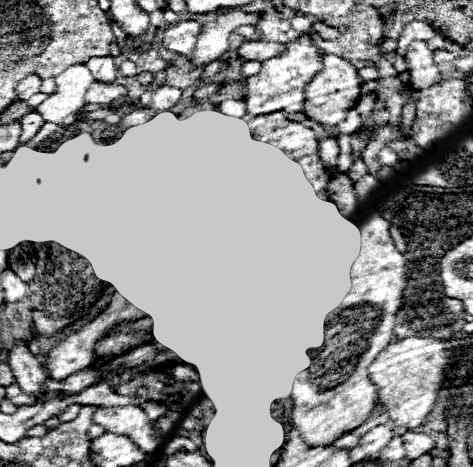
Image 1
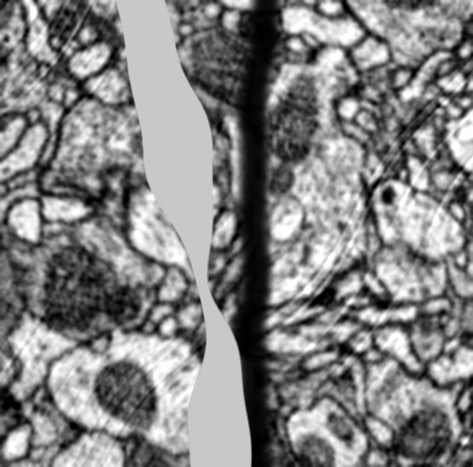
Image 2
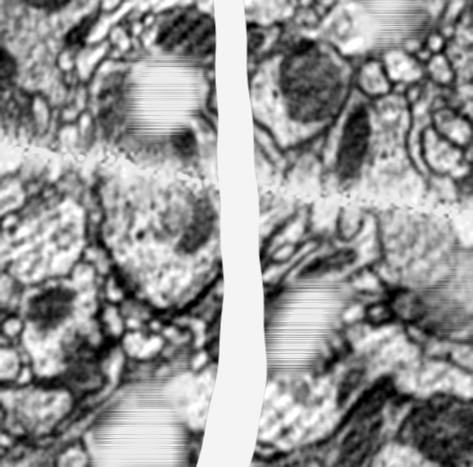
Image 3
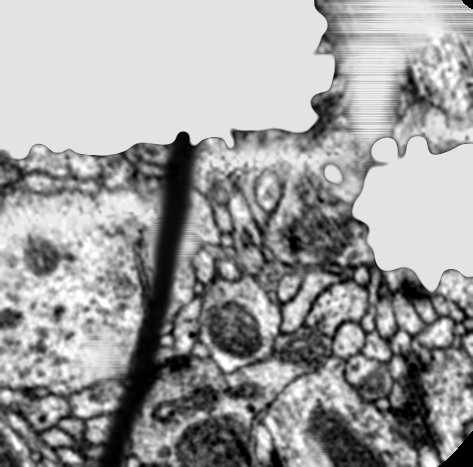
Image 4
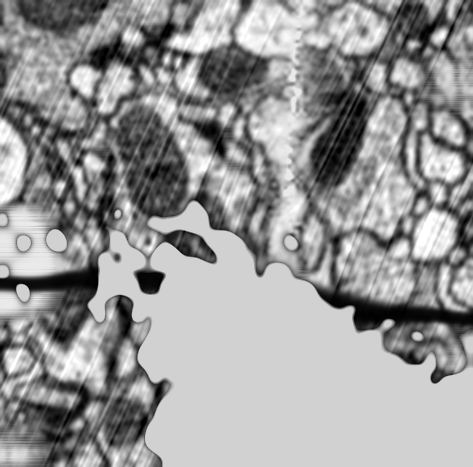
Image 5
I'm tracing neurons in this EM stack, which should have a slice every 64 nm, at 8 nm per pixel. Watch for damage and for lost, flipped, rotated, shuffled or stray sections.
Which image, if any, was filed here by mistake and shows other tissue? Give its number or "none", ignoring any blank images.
4

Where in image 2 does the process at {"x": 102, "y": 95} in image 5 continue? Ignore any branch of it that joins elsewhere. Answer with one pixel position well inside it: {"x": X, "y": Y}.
{"x": 373, "y": 54}

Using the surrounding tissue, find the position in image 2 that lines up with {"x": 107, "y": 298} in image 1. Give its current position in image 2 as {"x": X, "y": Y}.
{"x": 227, "y": 99}

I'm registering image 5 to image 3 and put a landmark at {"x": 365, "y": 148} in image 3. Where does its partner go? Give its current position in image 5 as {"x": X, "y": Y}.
{"x": 356, "y": 147}

